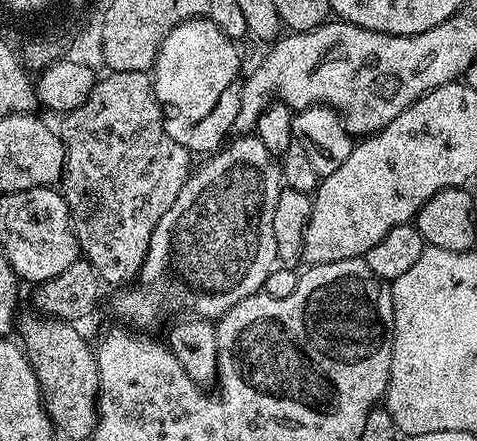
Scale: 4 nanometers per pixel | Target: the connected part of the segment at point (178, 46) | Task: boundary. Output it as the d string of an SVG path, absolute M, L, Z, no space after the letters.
M187 19L166 33L158 49L150 72L152 88L164 114L166 133L189 153L215 152L233 134L242 86L240 51L236 47L214 21Z

